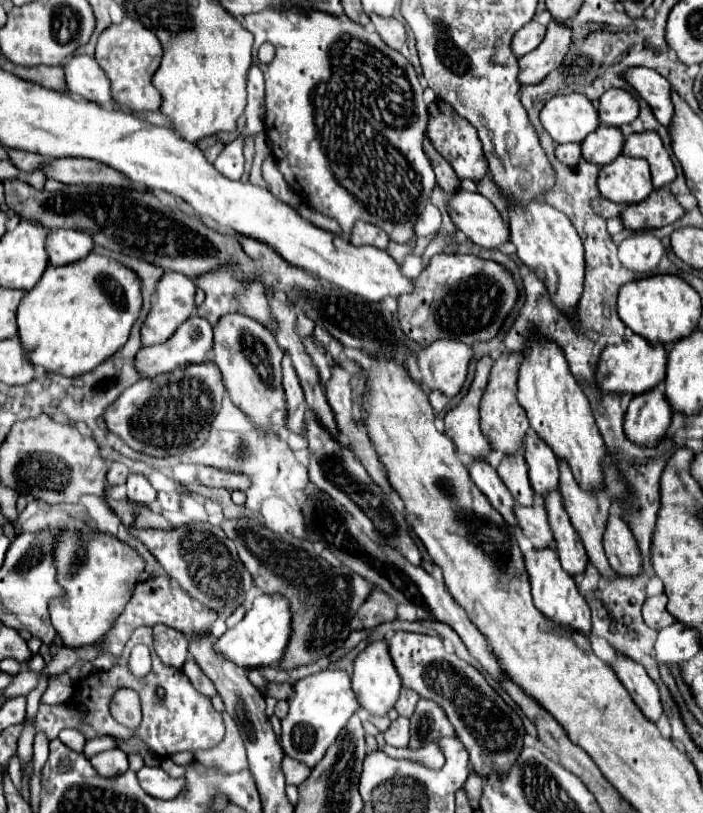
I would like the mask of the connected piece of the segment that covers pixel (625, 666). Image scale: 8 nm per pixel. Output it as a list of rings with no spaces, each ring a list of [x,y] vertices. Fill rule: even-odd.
[[[617,657],[617,677],[629,691],[635,705],[641,709],[641,713],[651,721],[657,723],[663,709],[659,701],[657,685],[651,681],[651,677],[645,673],[641,665],[635,661],[625,661],[625,657]]]

